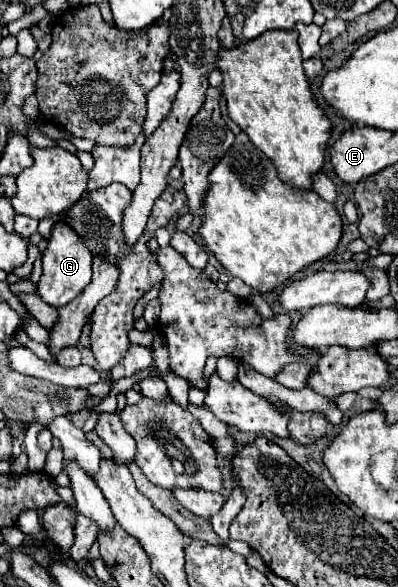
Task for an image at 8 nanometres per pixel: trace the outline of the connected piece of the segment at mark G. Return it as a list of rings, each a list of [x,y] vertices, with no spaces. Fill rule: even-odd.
[[[56,222],[48,240],[48,248],[42,254],[42,278],[38,282],[38,294],[44,298],[44,302],[52,304],[54,308],[62,308],[68,302],[72,302],[90,282],[92,278],[92,254],[88,248],[84,248],[84,242],[68,230],[62,222]]]

